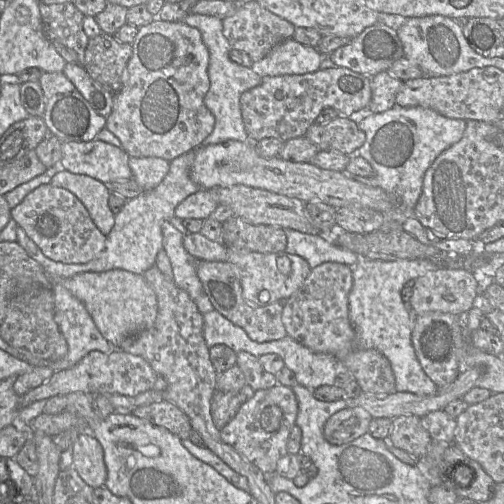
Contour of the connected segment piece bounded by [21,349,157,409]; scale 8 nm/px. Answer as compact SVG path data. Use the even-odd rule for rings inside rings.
M114 349L109 353L91 351L73 367L55 371L43 384L21 396L21 409L37 400L74 392L136 396L154 388L156 375L151 365L141 356L121 349Z

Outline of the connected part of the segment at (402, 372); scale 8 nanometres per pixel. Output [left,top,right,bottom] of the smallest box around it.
[349,248,493,396]

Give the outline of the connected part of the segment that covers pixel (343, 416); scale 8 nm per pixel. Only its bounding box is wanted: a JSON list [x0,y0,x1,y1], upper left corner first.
[324,409,372,445]

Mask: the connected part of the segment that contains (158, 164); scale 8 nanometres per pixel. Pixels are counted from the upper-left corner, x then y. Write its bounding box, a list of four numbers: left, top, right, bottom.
[130,157,170,191]

